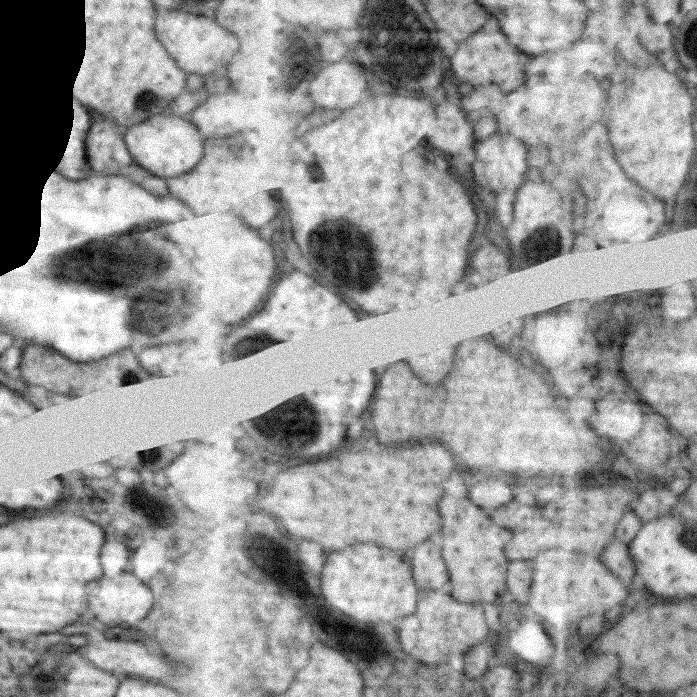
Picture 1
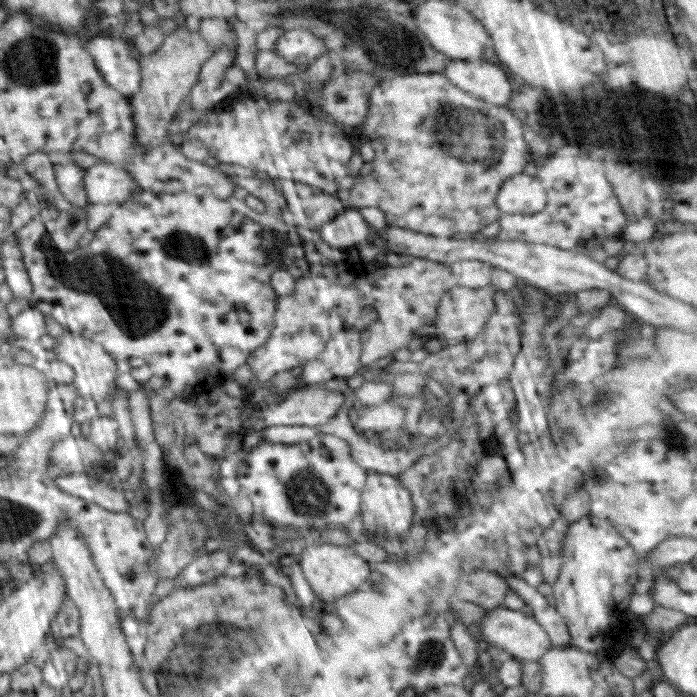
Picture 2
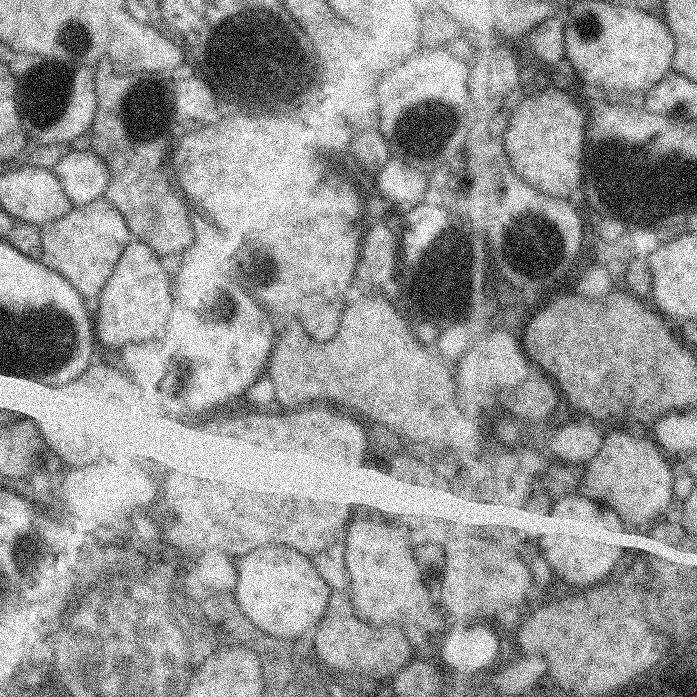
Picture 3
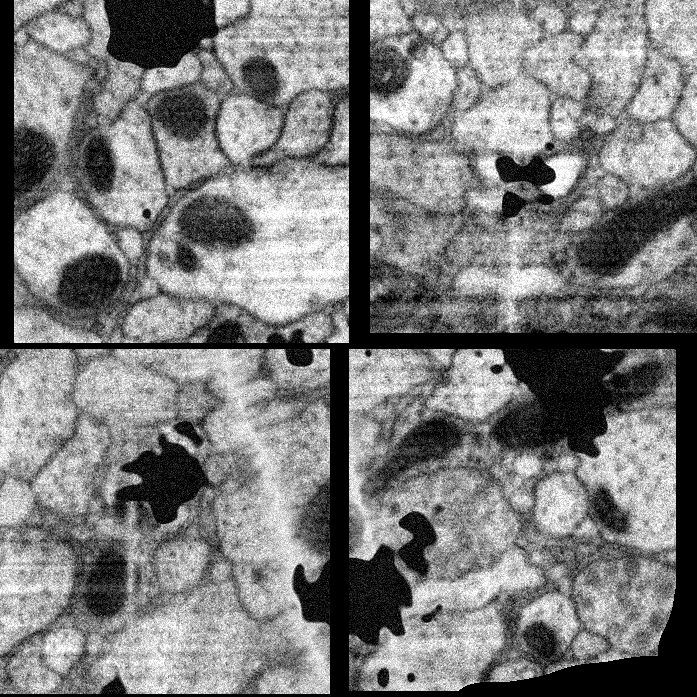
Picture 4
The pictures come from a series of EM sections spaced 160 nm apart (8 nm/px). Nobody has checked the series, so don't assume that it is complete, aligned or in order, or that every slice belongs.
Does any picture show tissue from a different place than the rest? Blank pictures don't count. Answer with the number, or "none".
2

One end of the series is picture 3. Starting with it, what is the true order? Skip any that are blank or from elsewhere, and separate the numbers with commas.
3, 1, 4

